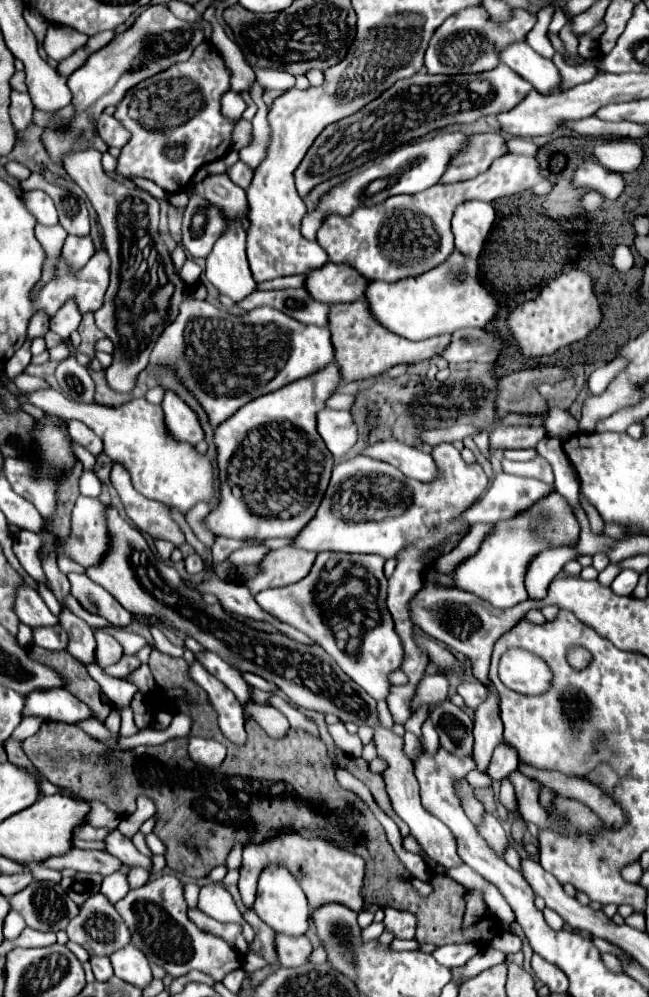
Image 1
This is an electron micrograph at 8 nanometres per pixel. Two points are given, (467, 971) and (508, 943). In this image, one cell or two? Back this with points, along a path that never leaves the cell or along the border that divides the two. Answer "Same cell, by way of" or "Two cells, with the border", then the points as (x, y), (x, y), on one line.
Two cells, with the border (487, 947), (491, 947), (492, 949), (502, 951), (502, 953), (505, 953), (507, 955)

